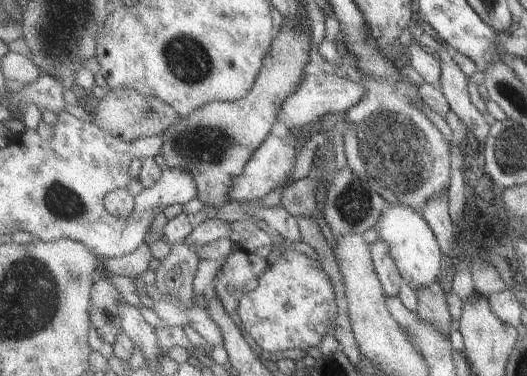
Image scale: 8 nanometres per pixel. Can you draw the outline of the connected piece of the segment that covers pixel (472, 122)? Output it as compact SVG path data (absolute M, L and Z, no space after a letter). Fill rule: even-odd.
M446 45L437 53L441 63L440 88L449 101L450 111L460 116L478 141L484 142L489 136L491 125L488 125L486 116L470 101L468 95L470 79L454 59L454 52L452 47Z

